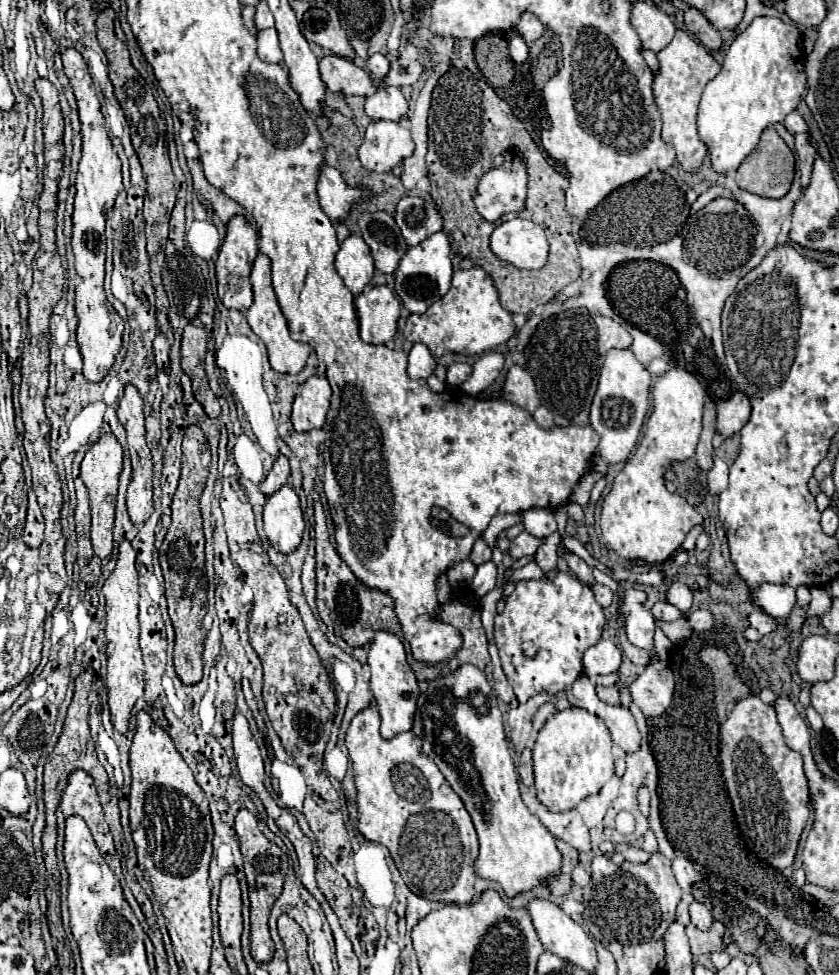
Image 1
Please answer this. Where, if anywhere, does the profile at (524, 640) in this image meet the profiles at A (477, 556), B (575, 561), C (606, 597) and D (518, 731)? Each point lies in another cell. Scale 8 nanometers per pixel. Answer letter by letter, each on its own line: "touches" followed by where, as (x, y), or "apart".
A: apart
B: touches (580, 579)
C: touches (594, 596)
D: touches (536, 695)

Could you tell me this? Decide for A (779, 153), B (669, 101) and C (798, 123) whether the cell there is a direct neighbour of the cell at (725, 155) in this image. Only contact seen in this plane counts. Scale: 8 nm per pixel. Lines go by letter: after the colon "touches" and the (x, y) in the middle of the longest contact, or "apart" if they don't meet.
A: touches (754, 149)
B: touches (698, 109)
C: touches (787, 115)

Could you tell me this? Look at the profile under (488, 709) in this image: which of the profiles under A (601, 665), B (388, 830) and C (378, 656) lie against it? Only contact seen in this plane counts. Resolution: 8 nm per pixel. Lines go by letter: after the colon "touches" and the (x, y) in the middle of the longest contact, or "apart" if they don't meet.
A: apart
B: touches (455, 793)
C: touches (414, 711)

